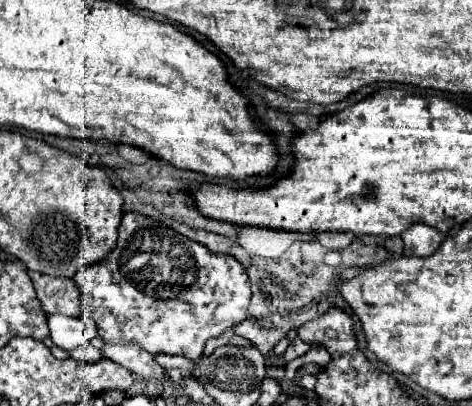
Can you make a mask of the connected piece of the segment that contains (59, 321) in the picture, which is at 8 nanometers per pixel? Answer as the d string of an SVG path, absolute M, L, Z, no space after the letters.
M47 315L47 327L53 343L65 351L73 351L97 337L97 325L87 317Z

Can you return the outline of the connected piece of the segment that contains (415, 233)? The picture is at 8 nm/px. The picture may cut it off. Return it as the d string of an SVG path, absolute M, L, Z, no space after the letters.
M415 223L411 229L407 229L403 235L403 255L433 255L437 247L445 241L447 235L439 233L433 227L425 227L423 223Z

